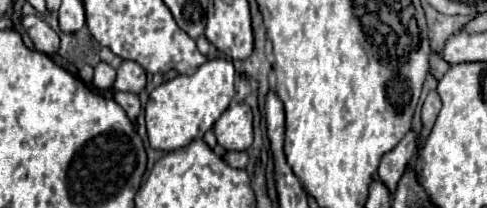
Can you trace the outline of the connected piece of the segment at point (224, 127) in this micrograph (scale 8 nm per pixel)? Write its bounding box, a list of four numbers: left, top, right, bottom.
[213,103,253,151]

